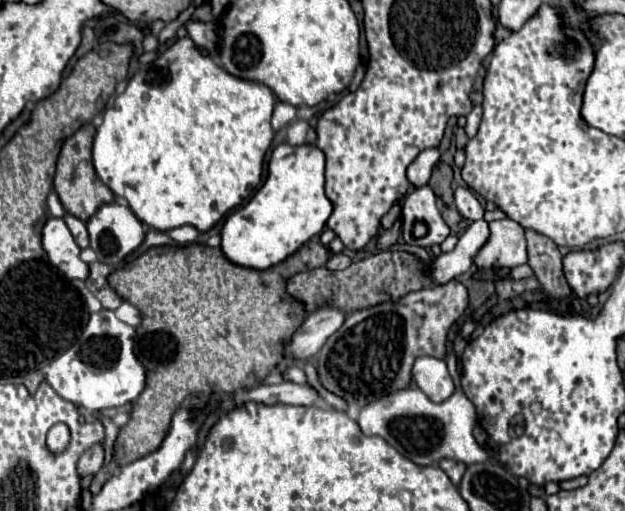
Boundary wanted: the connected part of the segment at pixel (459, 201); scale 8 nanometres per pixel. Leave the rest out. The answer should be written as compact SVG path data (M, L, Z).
M456 188L454 198L456 198L456 208L462 218L480 220L484 216L484 208L478 202L478 198L472 194L470 188Z

